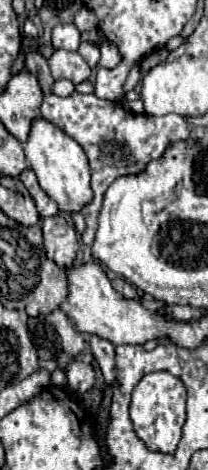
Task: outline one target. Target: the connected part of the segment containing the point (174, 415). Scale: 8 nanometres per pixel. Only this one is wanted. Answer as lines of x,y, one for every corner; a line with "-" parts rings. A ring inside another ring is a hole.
167,371
149,373
137,383
137,387
133,389
133,399
131,399
131,419
133,419
137,435
145,441
149,449
163,451
163,453
175,451
181,439
185,401
187,401
187,395
185,395
183,383
177,377
169,375

